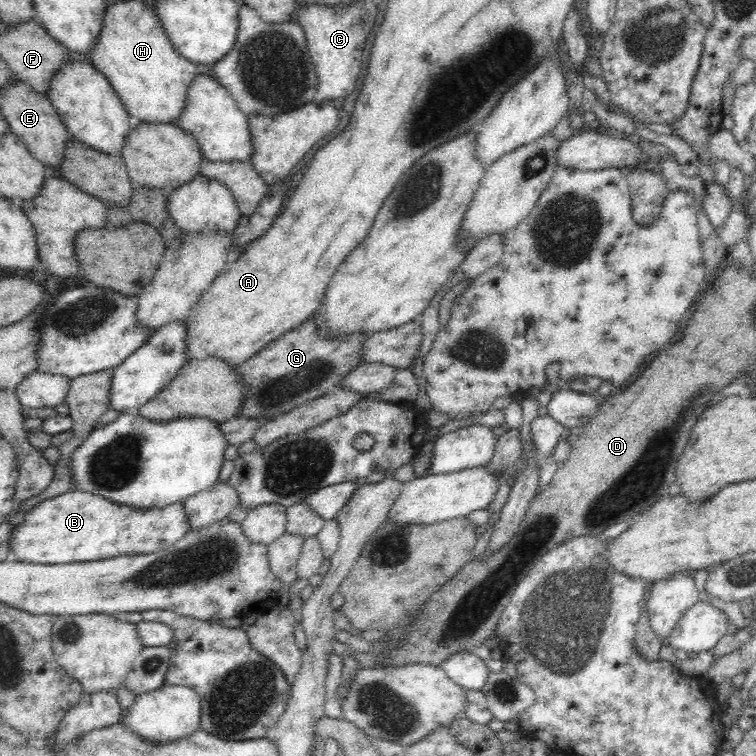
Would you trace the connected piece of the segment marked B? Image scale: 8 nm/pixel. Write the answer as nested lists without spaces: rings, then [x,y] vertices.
[[[72,490],[53,496],[35,505],[10,532],[10,559],[34,564],[68,564],[90,562],[124,555],[145,555],[176,544],[188,531],[186,511],[182,502],[162,508],[134,508],[116,504],[84,491]]]

